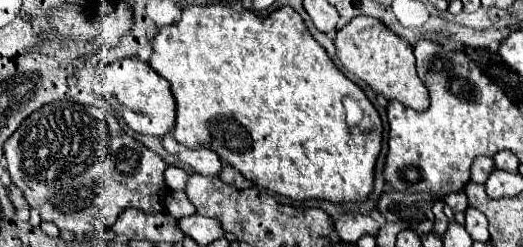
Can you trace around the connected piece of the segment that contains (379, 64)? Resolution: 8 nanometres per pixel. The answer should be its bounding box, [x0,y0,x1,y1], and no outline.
[335,18,429,112]

